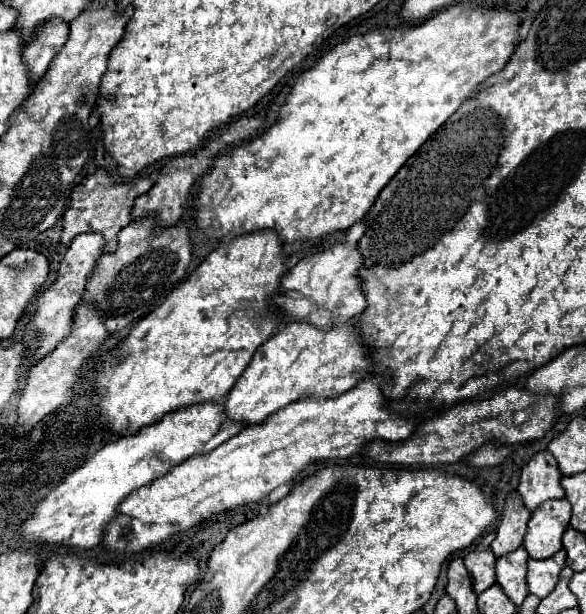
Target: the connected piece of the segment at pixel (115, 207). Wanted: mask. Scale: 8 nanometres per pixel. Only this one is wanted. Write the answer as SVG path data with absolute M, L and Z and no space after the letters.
M96 169L96 173L84 177L74 191L70 193L70 205L66 213L62 215L62 245L70 245L72 239L80 233L96 231L102 233L106 239L106 249L104 253L116 251L118 247L118 233L132 221L132 205L134 199L142 193L146 193L154 181L150 177L136 177L128 183L116 183L106 169Z

